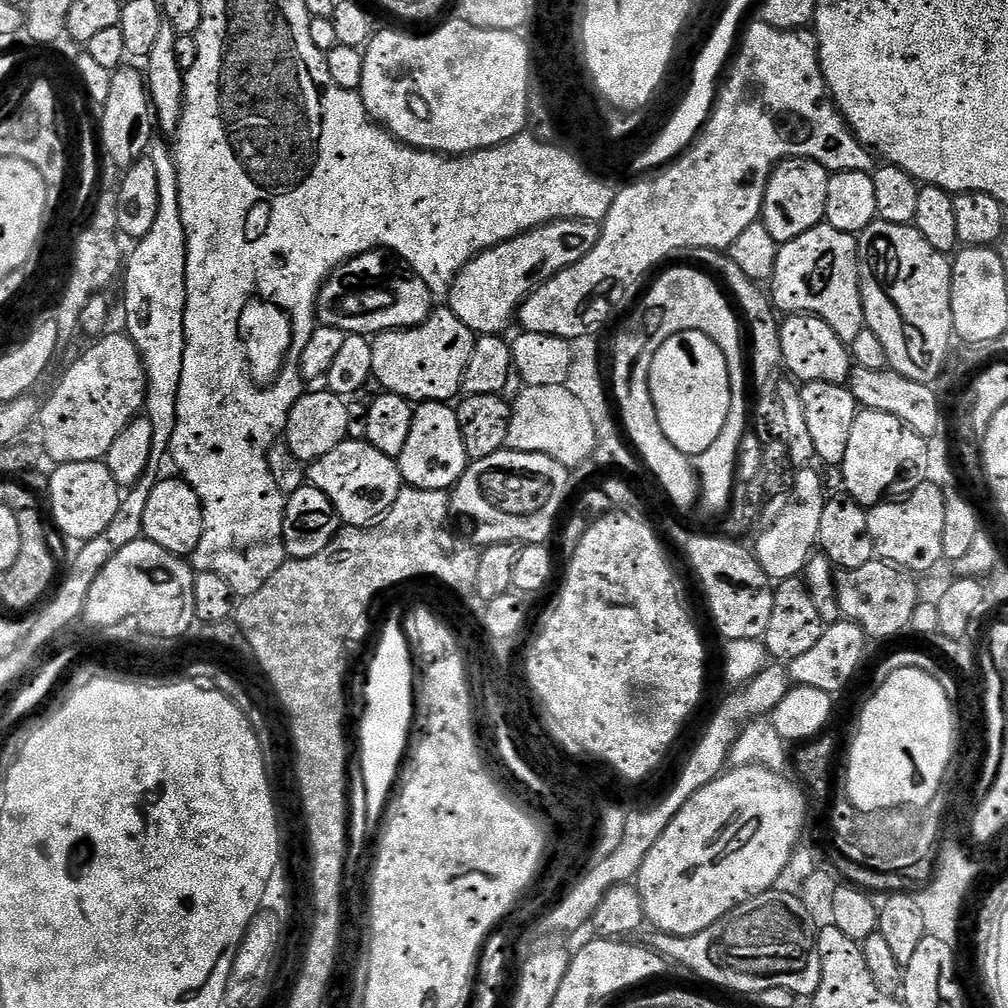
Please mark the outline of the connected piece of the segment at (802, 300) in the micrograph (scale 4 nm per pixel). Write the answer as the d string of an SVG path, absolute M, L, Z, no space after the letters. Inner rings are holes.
M825 222L780 245L770 281L770 299L777 313L822 318L822 322L826 322L826 326L830 326L844 344L852 345L855 336L862 334L866 326L860 293L860 246L857 237L850 232L834 230L834 226Z

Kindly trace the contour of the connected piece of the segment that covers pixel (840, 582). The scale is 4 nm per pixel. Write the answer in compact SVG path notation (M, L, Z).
M879 558L866 562L866 566L858 566L858 570L841 571L836 577L841 617L859 626L869 641L888 640L898 635L918 616L916 603L920 600L920 592L912 580L915 579L903 568Z

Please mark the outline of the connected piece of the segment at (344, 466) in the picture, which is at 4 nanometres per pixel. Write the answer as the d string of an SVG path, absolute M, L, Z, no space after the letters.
M346 439L334 446L330 454L307 465L307 469L307 483L330 498L341 521L350 528L367 528L369 524L377 523L390 506L394 506L400 489L405 487L399 463L393 457L382 454L382 450L374 450L367 439Z

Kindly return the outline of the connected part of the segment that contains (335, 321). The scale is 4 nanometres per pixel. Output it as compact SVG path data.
M364 252L328 275L316 296L316 319L321 325L354 336L375 337L397 328L414 328L434 311L432 291L395 252Z

